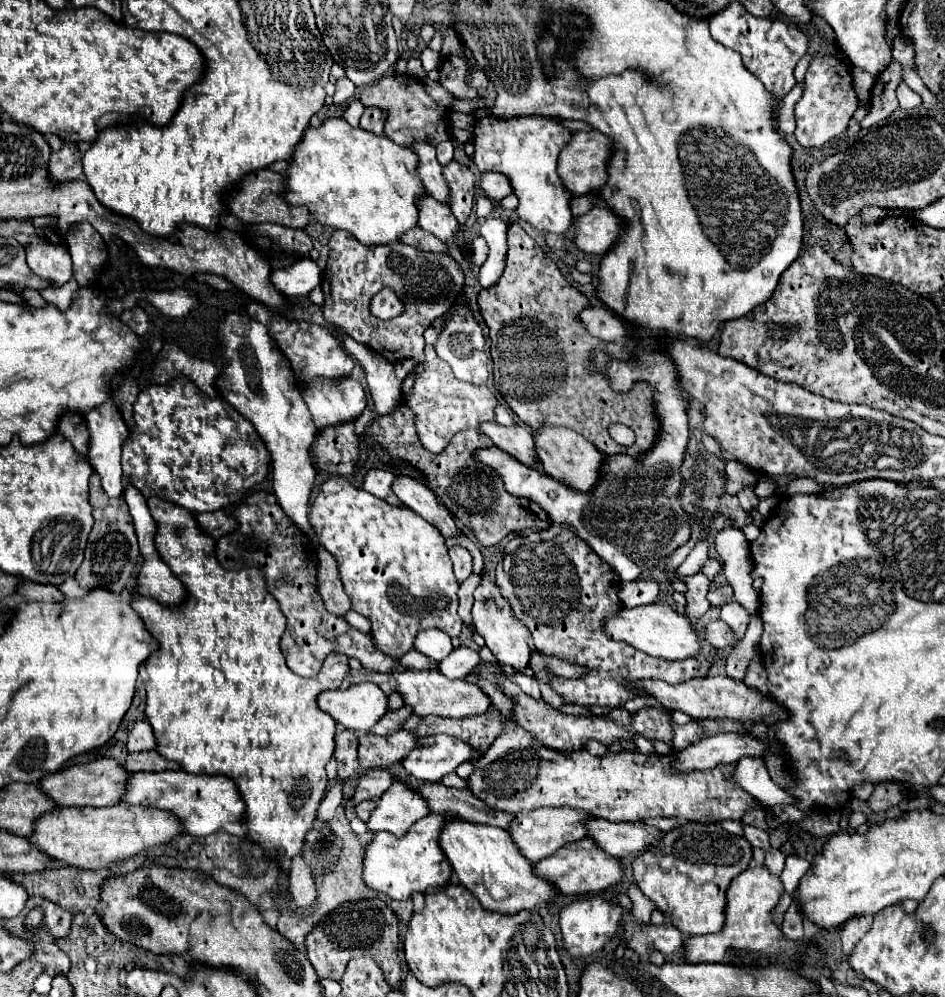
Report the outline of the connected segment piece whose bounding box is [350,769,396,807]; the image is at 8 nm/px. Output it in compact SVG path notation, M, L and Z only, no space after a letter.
M372 769L372 771L368 771L366 775L362 775L362 777L358 779L358 783L356 783L356 793L354 793L354 797L352 797L350 807L356 805L356 803L362 803L364 799L374 799L374 801L378 801L380 795L392 785L394 779L396 779L396 777L394 777L390 771L386 771L386 769Z

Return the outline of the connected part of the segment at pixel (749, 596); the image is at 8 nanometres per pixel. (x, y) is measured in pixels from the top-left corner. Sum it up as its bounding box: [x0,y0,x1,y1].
[716,529,760,615]

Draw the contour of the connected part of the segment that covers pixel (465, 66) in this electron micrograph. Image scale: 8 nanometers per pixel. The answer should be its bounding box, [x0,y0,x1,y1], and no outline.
[438,47,480,99]

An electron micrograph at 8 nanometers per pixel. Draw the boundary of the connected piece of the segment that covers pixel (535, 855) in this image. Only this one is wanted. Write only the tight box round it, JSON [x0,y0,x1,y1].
[508,807,592,863]

